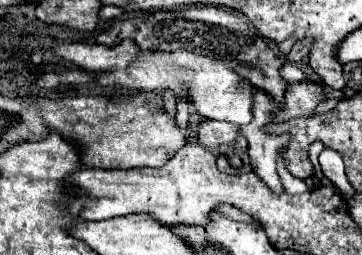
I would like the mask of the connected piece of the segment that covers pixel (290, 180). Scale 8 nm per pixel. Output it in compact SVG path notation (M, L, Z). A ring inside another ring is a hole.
M278 159L278 175L280 175L280 179L282 179L282 185L284 185L284 189L288 191L288 194L300 194L304 193L306 189L308 189L308 185L304 183L304 181L300 181L300 179L296 179L296 177L292 177L286 169L284 169L284 165L282 165L282 159Z

